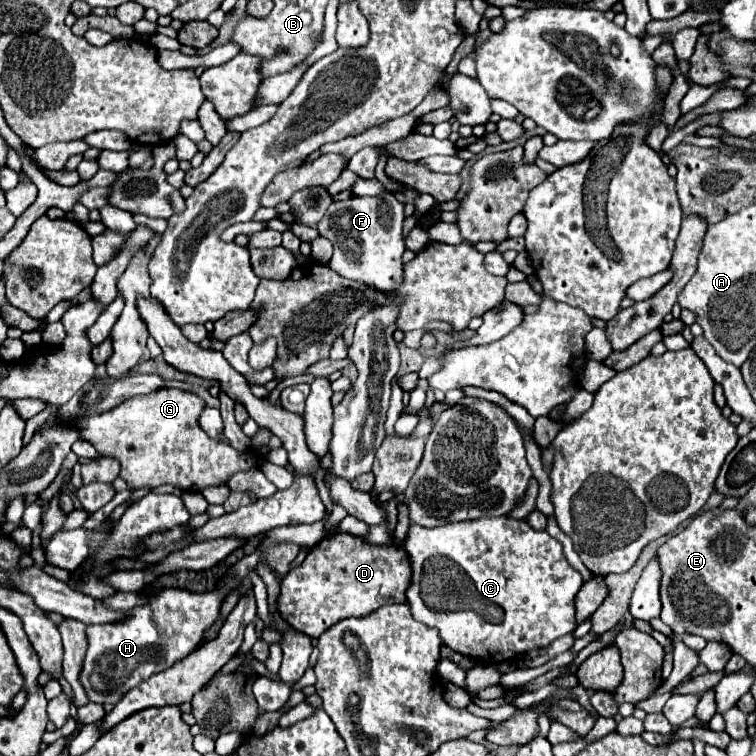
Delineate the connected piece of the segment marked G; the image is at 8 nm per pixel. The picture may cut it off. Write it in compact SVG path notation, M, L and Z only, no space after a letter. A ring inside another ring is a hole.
M162 387L148 395L132 397L102 415L78 419L76 427L82 431L82 439L96 445L98 453L120 461L120 477L130 489L174 485L182 491L202 491L206 487L226 485L234 473L256 469L262 463L262 457L254 449L240 453L210 439L198 423L204 409L206 401L202 397L182 389Z

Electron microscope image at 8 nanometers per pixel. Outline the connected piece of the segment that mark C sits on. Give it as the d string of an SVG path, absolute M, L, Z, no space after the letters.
M480 517L476 521L460 521L460 523L452 523L452 525L444 525L444 527L434 527L434 529L410 525L408 537L404 541L404 549L412 557L412 585L408 587L406 597L408 597L408 605L412 609L412 615L416 615L416 621L420 621L428 627L436 627L440 631L444 645L452 647L454 651L458 651L466 657L476 659L482 665L498 665L502 661L514 661L518 655L530 651L530 649L536 649L536 647L546 647L554 639L558 639L566 633L572 633L576 629L574 597L582 587L582 577L578 571L574 571L568 565L566 557L562 555L562 545L556 539L552 539L546 531L534 531L526 521L518 521L512 517Z

